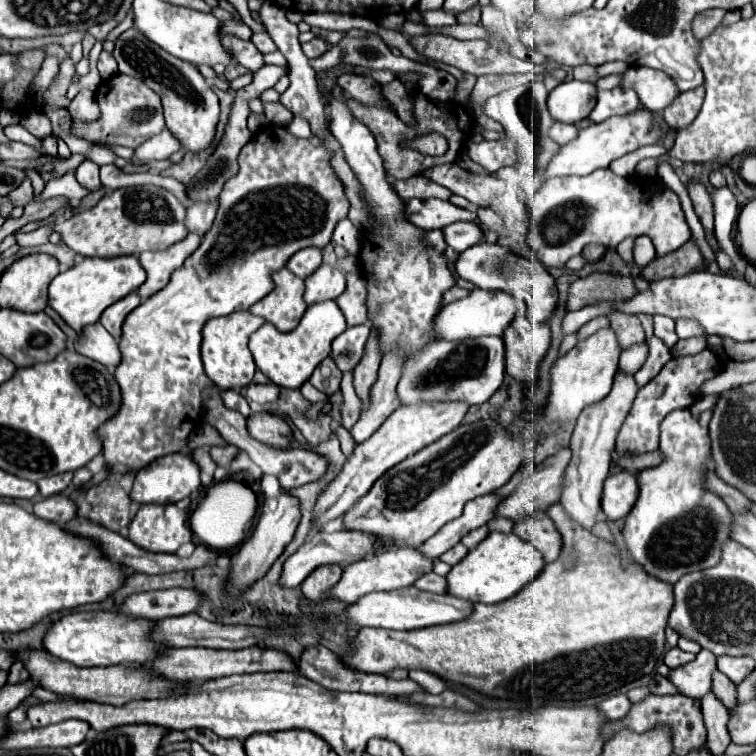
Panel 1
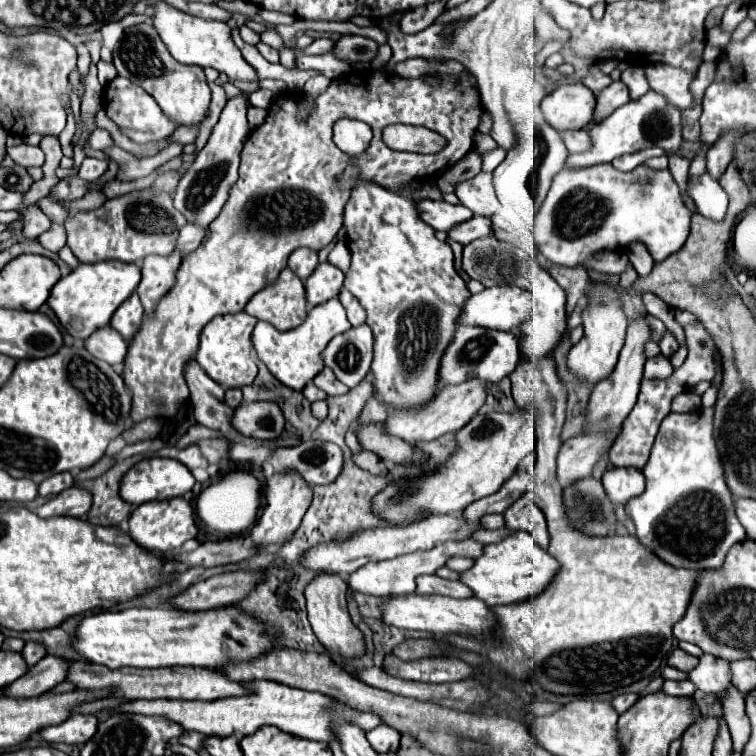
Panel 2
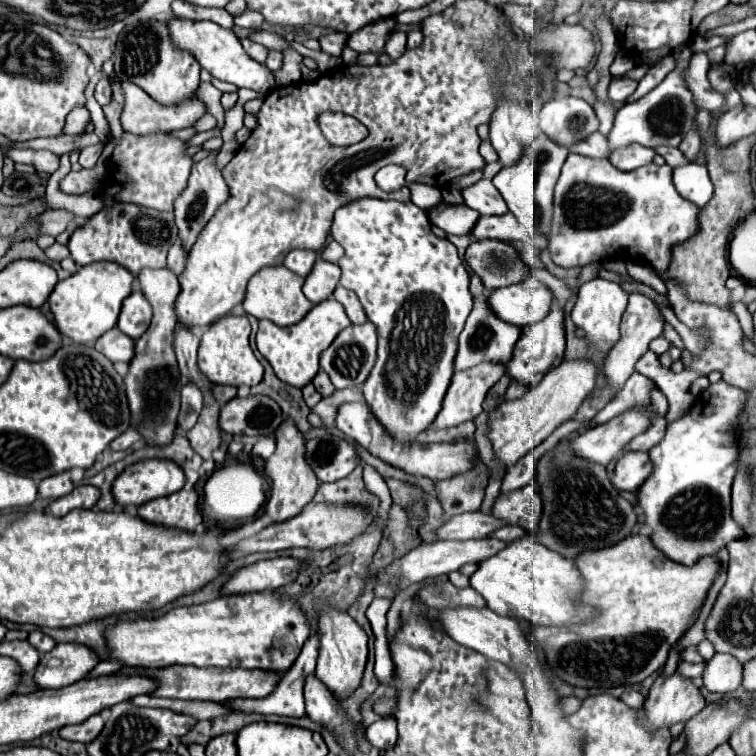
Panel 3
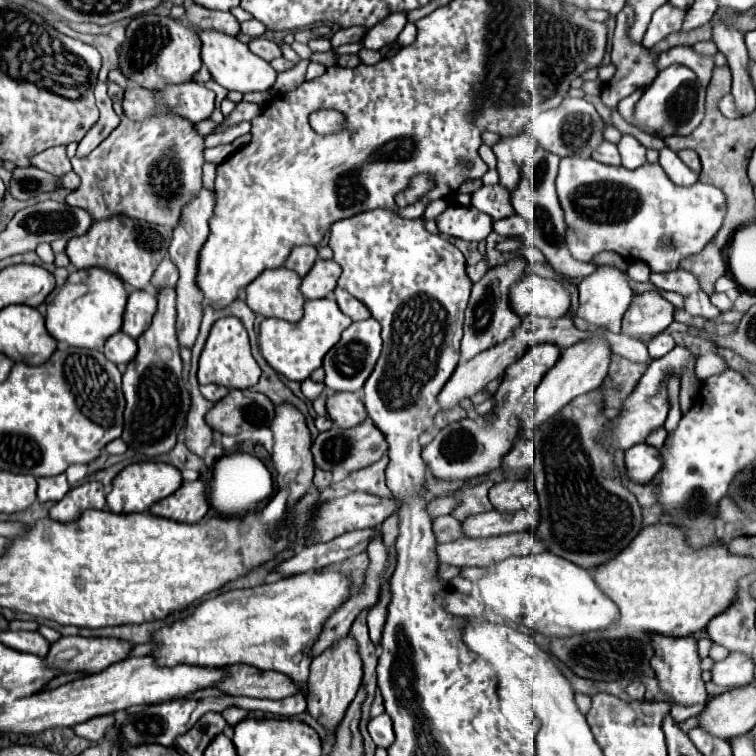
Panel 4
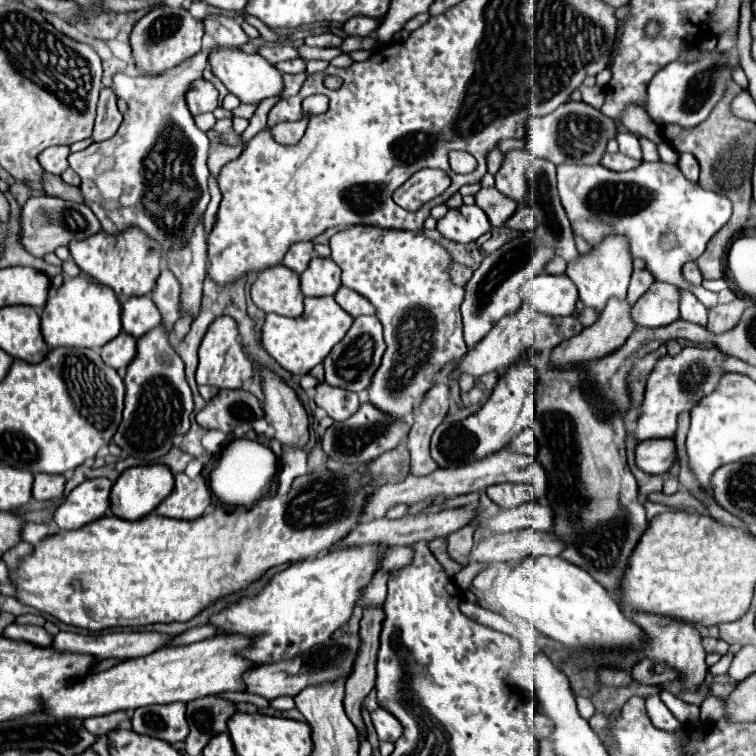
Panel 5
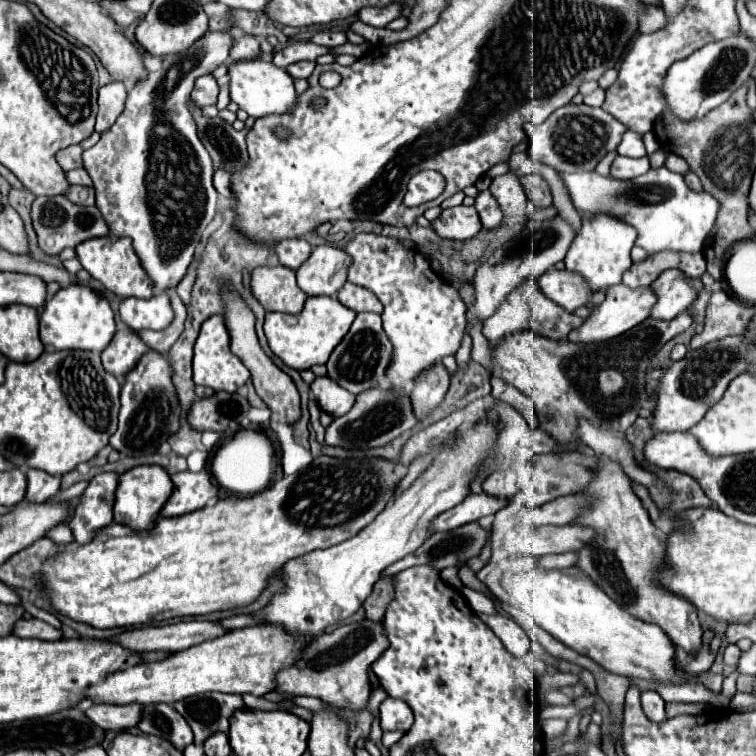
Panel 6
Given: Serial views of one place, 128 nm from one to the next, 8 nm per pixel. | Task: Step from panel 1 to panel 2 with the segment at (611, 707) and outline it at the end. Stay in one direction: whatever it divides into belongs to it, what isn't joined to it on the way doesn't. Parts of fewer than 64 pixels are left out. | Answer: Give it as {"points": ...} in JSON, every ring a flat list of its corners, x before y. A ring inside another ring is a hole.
{"points":[[620,694,612,700,612,706,618,714,624,714,636,700,638,700,638,694]]}

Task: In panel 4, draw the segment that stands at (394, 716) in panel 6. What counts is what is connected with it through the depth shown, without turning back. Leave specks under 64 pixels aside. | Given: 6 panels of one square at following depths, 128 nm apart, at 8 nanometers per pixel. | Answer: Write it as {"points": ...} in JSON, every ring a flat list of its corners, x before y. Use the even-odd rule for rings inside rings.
{"points":[[380,714,368,722,368,732,378,748,390,748,394,742,394,730,392,730,392,718,388,714]]}

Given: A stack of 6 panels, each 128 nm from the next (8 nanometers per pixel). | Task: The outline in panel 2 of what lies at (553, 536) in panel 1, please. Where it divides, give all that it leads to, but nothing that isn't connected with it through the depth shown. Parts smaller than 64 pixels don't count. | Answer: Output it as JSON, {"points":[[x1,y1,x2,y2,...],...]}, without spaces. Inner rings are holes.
{"points":[[526,492,520,500,516,500,506,512,506,528,508,530,526,530,532,534,538,546,548,548,550,534,546,528,546,518,534,502,534,492]]}

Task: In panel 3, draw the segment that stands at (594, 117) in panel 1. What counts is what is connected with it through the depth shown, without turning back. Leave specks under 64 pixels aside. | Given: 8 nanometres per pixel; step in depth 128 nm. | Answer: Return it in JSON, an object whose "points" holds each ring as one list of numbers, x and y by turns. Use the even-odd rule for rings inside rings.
{"points":[[620,78,620,80,612,80,608,86,608,98,614,102,624,102,628,96,634,94,638,82,636,80,628,80,628,78]]}

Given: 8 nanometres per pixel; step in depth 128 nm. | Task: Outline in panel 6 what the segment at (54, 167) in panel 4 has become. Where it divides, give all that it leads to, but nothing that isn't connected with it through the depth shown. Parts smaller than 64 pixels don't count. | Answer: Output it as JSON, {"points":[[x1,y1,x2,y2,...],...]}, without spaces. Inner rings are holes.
{"points":[[68,146,68,148,62,148,58,154,56,154,56,162,60,164,62,170,72,170,72,168,82,168,82,148,80,146]]}

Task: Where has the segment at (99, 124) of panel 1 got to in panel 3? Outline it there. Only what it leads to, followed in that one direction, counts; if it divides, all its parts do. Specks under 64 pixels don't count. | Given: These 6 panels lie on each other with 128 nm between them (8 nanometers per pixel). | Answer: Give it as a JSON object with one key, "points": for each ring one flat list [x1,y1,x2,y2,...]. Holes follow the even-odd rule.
{"points":[[122,82,122,92,124,92,126,100,124,100,124,110,122,110,120,122,126,132,132,132,136,136,146,136,146,134,156,134,156,132,174,132,174,130,188,128,206,112,204,104,198,98,186,100,180,106,156,104,156,100,152,100,140,86,136,86,132,82]]}

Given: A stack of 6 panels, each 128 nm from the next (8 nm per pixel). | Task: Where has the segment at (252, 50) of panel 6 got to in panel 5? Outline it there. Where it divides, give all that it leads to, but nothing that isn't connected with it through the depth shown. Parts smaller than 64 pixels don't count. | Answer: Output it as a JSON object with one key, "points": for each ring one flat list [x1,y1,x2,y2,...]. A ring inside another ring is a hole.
{"points":[[210,14,202,22,206,28,206,34,210,34,218,46,242,48,248,42,248,36,244,34,236,18,230,18,226,14]]}

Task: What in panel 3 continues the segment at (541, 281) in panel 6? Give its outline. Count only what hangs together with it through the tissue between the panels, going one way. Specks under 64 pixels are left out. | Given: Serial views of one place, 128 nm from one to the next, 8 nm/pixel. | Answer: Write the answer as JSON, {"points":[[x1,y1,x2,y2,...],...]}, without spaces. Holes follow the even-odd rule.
{"points":[[534,278,496,288,486,296,486,304,496,318,520,328,542,320,548,314,550,302,552,292]]}

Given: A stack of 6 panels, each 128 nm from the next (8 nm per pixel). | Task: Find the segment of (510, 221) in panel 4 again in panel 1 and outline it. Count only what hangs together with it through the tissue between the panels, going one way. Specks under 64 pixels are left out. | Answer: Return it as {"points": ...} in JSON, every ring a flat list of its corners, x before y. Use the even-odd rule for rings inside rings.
{"points":[[456,222,456,224,450,224,448,228,442,228,442,232,444,232,446,244,456,252,464,252,466,248,482,242,484,238,476,222]]}

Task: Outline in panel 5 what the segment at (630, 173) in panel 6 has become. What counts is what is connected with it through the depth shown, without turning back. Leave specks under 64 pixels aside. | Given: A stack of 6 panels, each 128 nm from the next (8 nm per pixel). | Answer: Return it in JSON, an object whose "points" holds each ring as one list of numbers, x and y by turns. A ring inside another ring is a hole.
{"points":[[606,152,606,154,602,156,600,164,602,164,602,166,606,166,606,168,610,168,610,170,624,172,624,170,632,170,632,168,636,168,640,162,638,162,638,160,630,160,630,158,628,158,628,156,624,156,622,152,616,152,616,154]]}

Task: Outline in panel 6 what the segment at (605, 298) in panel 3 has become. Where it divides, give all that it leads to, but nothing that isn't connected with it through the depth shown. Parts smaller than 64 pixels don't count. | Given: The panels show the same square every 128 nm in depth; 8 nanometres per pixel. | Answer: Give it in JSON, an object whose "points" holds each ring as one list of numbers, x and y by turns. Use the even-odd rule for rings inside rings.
{"points":[[598,214,596,218,582,220,582,230,574,238,564,264,568,272,576,272,584,278,584,282,590,286,592,292,606,290,610,286,616,286,622,282,622,274,632,266,630,250,636,240,636,230,616,218,610,218,606,214]]}

